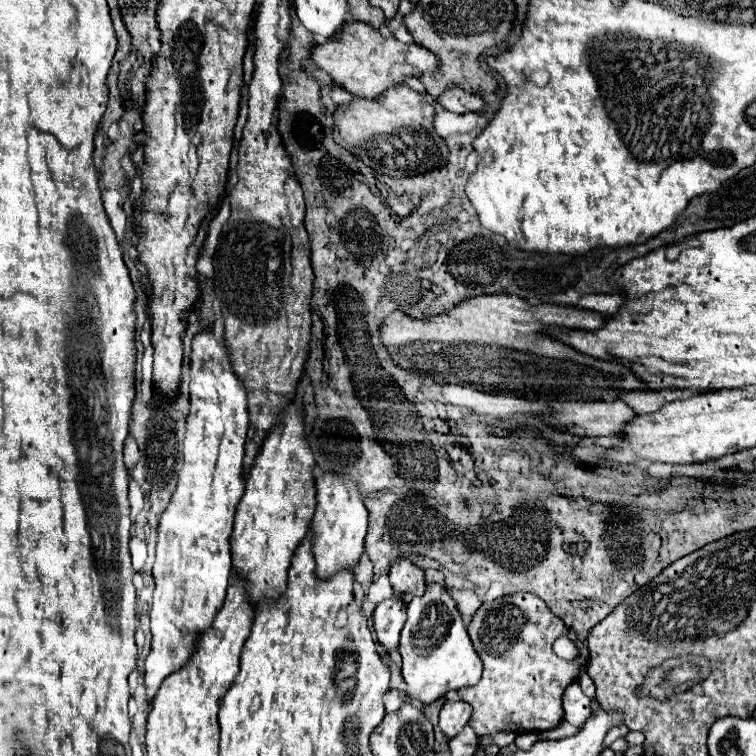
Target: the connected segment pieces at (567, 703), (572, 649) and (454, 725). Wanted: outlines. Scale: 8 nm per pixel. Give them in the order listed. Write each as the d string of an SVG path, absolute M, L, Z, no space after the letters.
M572 682L564 692L564 720L574 724L574 710L590 710L590 700L578 682Z
M558 638L558 640L554 642L554 652L556 652L560 658L564 658L564 660L572 660L572 658L578 656L578 648L576 648L568 638Z
M446 700L440 710L440 728L448 738L454 738L470 720L470 704L462 700Z

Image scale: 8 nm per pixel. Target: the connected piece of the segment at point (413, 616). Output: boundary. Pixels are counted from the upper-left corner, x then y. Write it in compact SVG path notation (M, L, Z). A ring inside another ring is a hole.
M428 584L422 596L414 596L408 602L408 620L402 628L400 654L408 694L424 704L434 702L448 690L478 684L482 676L482 660L474 650L462 614L458 612L450 590L442 584Z

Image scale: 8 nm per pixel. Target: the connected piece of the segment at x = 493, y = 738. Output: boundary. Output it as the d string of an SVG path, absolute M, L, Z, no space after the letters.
M500 730L500 732L490 734L490 736L488 736L488 742L490 742L492 746L504 748L504 746L512 744L512 742L514 742L514 738L516 738L516 734L514 734L514 732L510 732L510 730Z

